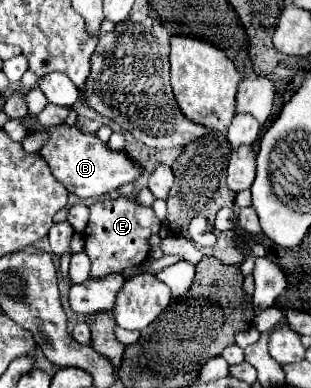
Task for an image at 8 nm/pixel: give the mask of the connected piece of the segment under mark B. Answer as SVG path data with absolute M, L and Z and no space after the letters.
M54 126L54 128L40 128L50 132L50 140L40 150L42 158L50 164L52 174L60 184L68 188L68 192L80 198L100 198L108 192L118 190L122 184L134 182L142 176L142 166L134 162L124 150L112 150L106 142L102 142L94 134L82 134L76 126Z

